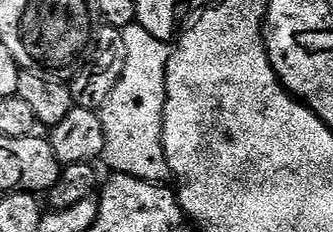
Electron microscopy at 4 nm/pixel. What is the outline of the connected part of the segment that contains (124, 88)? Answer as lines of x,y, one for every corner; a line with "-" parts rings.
136,23
121,30
127,47
127,64
119,83
115,83
107,103
100,107
105,132
103,161
114,173
126,173
135,179
165,183
170,180
169,164
163,147
163,119
167,99
167,63
171,49
166,42
155,39
151,31

